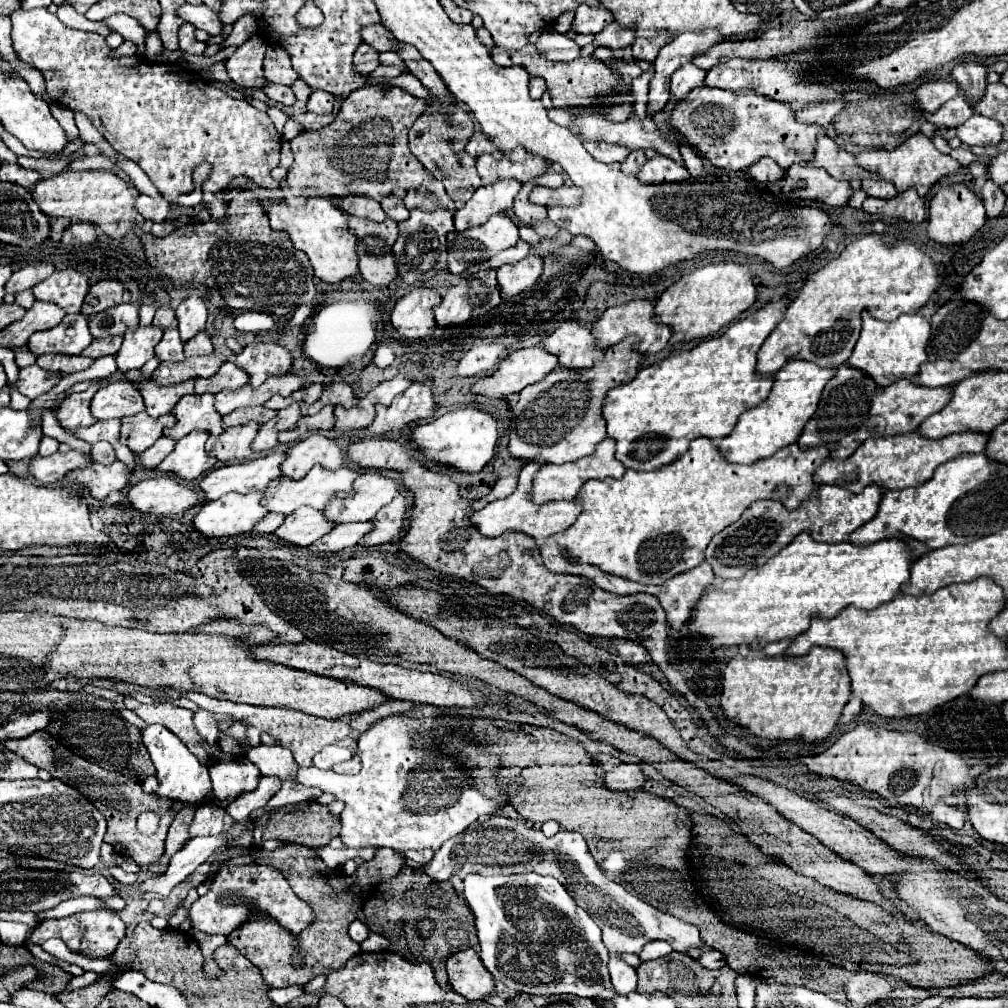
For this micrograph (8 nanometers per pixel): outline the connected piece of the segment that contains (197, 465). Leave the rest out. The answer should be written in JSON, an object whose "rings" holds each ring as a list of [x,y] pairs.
{"rings":[[[190,433],[188,437],[182,437],[180,441],[176,441],[174,451],[156,467],[162,473],[174,473],[180,479],[186,481],[194,481],[200,475],[204,475],[206,471],[216,467],[216,459],[210,459],[206,455],[204,443],[208,439],[208,433]]]}

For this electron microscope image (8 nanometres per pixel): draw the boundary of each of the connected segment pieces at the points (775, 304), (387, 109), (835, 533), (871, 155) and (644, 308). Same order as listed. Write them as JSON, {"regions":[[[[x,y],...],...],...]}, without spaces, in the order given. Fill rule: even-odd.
{"regions":[[[[786,299],[770,301],[762,309],[754,311],[750,317],[744,317],[720,335],[706,341],[700,341],[692,351],[682,351],[664,361],[644,367],[638,375],[626,383],[608,391],[602,405],[602,419],[606,421],[606,433],[616,441],[616,459],[626,469],[636,471],[654,471],[662,465],[676,461],[686,453],[688,443],[698,437],[718,439],[732,433],[740,415],[752,405],[758,405],[768,397],[772,387],[772,377],[758,377],[756,373],[756,353],[772,329],[782,321],[786,311]]],[[[366,85],[362,89],[356,89],[348,95],[348,99],[342,103],[340,113],[336,119],[318,129],[318,131],[302,131],[298,137],[290,141],[294,163],[288,171],[288,185],[294,191],[294,195],[302,195],[304,189],[312,189],[316,197],[346,197],[346,195],[364,195],[374,201],[380,201],[382,197],[390,195],[394,189],[416,189],[416,185],[422,185],[432,179],[430,171],[408,149],[408,129],[414,125],[414,121],[426,111],[430,105],[428,99],[418,99],[404,91],[402,87],[394,85]]],[[[820,485],[816,493],[812,493],[812,497],[808,497],[796,511],[786,511],[776,501],[758,501],[748,507],[736,523],[728,525],[710,541],[710,545],[706,547],[706,563],[712,565],[716,577],[738,579],[748,569],[764,565],[802,531],[808,531],[816,541],[822,543],[848,541],[852,531],[856,531],[876,515],[880,497],[882,489],[876,485],[866,487],[860,495],[852,495],[836,485]],[[778,507],[784,511],[784,515],[778,513]]],[[[922,133],[912,135],[908,141],[904,141],[904,143],[902,143],[898,149],[894,149],[894,151],[886,151],[886,149],[862,151],[856,159],[858,159],[858,163],[860,163],[864,169],[868,169],[868,171],[872,171],[872,173],[876,173],[876,175],[880,175],[880,177],[892,181],[900,193],[906,191],[908,187],[916,187],[918,193],[920,193],[920,197],[924,197],[924,195],[930,191],[930,187],[932,187],[934,183],[938,183],[942,177],[962,173],[962,165],[960,165],[956,159],[952,159],[950,155],[942,155],[942,153],[934,147],[934,143],[932,143],[926,135],[922,135]]],[[[636,299],[636,301],[630,301],[626,305],[620,305],[620,307],[610,307],[602,313],[602,317],[594,323],[592,327],[592,335],[596,337],[596,347],[598,349],[608,349],[616,343],[620,343],[622,339],[626,339],[628,335],[634,335],[636,337],[636,343],[634,343],[634,349],[638,349],[638,353],[660,353],[668,339],[670,339],[670,327],[666,325],[660,325],[660,323],[654,323],[654,305],[652,301],[642,301],[642,299]]]]}

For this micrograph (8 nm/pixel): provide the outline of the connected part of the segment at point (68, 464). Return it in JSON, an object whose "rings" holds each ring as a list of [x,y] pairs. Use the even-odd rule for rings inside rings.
{"rings":[[[68,451],[68,453],[54,453],[50,457],[42,457],[42,455],[34,455],[30,459],[30,467],[28,473],[38,479],[42,485],[52,485],[58,479],[62,479],[66,473],[74,471],[74,469],[84,469],[88,467],[92,461],[88,457],[84,457],[80,451]]]}

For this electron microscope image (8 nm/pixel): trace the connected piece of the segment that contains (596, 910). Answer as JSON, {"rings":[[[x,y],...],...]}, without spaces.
{"rings":[[[474,823],[468,831],[448,839],[434,853],[434,859],[428,865],[450,867],[448,881],[452,879],[452,875],[464,879],[468,873],[496,875],[496,873],[526,873],[526,871],[536,871],[540,875],[552,875],[554,879],[558,879],[566,887],[566,891],[572,895],[572,899],[602,929],[604,945],[610,951],[608,969],[612,975],[612,985],[616,993],[620,995],[628,995],[636,991],[636,971],[628,967],[624,961],[620,961],[618,953],[638,955],[648,941],[656,941],[656,939],[670,941],[674,945],[674,951],[678,953],[688,953],[690,949],[704,945],[694,925],[658,911],[646,901],[630,895],[622,885],[606,879],[598,863],[592,859],[584,837],[574,831],[558,831],[552,839],[548,839],[542,835],[542,831],[536,831],[532,827],[506,831],[506,829],[482,829],[480,823]]]}

